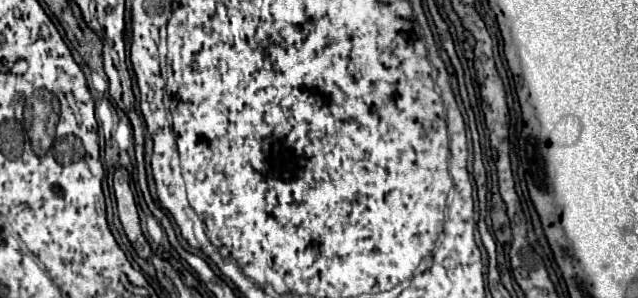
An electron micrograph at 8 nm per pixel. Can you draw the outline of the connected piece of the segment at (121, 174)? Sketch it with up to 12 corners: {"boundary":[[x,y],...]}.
{"boundary":[[126,169],[115,171],[117,213],[139,257],[153,251],[141,233]]}

